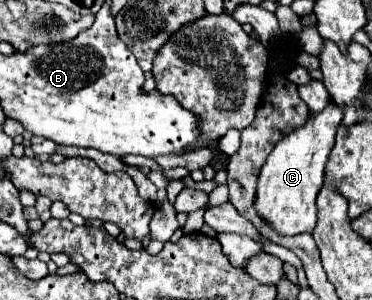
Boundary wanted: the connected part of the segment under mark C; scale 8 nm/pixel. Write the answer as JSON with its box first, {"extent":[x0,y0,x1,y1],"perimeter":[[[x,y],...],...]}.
{"extent":[254,104,342,236],"perimeter":[[[330,104],[320,114],[312,112],[308,124],[304,124],[304,128],[292,130],[292,134],[282,138],[270,152],[266,164],[262,166],[254,208],[258,216],[280,236],[296,236],[314,230],[318,212],[316,196],[324,182],[324,166],[332,150],[332,142],[340,120],[342,114],[336,104]]]}

